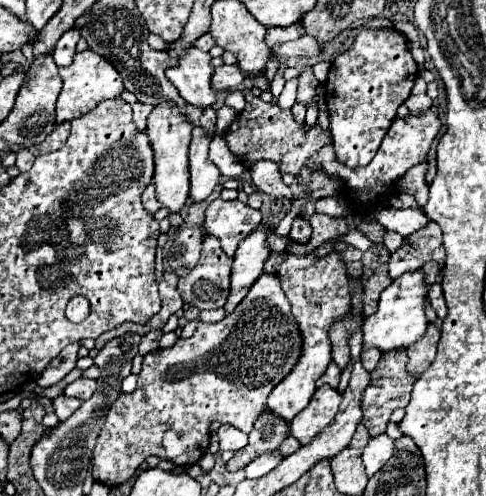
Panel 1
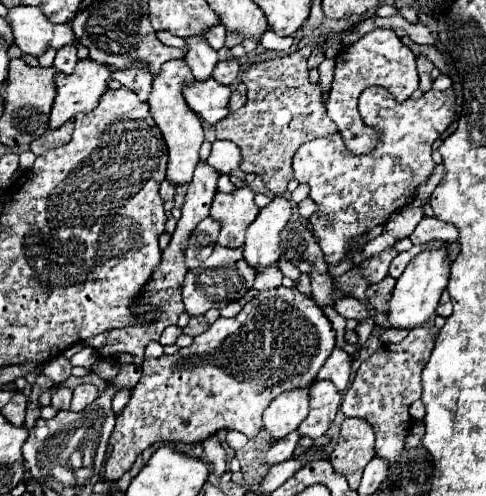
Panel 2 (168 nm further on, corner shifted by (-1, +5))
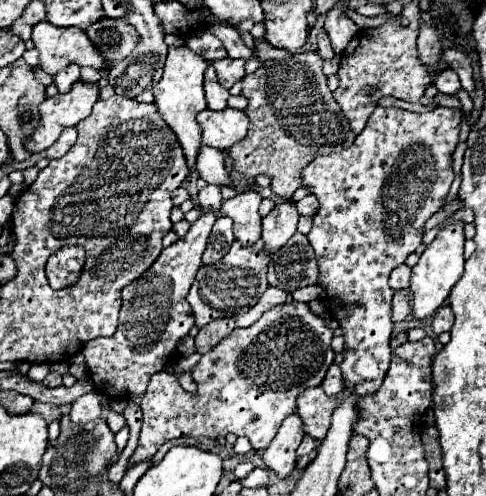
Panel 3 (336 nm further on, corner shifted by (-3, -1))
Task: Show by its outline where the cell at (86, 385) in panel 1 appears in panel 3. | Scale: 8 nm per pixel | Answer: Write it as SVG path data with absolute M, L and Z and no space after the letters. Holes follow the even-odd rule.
M90 392L80 396L78 400L72 402L72 410L70 410L70 420L72 424L84 426L90 420L96 420L102 416L102 404L100 404L100 394Z

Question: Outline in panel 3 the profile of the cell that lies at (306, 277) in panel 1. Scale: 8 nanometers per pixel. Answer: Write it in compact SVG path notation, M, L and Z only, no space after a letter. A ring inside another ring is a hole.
M294 412L290 414L284 424L280 426L276 438L264 450L264 464L278 474L278 478L288 478L296 468L296 450L304 438L300 416Z

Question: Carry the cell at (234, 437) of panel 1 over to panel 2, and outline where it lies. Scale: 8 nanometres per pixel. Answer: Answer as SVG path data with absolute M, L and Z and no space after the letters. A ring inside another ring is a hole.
M230 430L228 436L226 436L226 444L228 444L232 450L244 448L246 442L248 442L248 438L246 438L242 432L236 432L236 430Z

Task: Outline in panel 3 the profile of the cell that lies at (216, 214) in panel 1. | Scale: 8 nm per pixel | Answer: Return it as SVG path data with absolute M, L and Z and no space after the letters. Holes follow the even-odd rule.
M254 190L222 202L220 216L230 216L234 220L234 236L242 246L252 246L262 234L262 216L258 214L260 202L262 196Z

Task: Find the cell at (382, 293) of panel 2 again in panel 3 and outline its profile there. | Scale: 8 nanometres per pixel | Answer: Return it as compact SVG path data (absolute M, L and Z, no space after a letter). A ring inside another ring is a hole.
M398 290L392 298L392 320L402 322L406 316L412 314L412 292L410 290Z

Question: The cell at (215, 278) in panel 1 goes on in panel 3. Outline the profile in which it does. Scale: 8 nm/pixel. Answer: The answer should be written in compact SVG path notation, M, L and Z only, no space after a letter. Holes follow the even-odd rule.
M258 240L254 246L242 246L240 242L234 242L230 252L220 262L202 266L188 294L188 302L196 316L196 326L202 328L210 320L232 318L252 308L268 288L266 274L270 258L272 256L264 252L264 240Z

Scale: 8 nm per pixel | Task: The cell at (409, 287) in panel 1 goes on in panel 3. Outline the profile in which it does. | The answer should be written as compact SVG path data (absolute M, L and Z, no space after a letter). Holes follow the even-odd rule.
M458 220L458 222L452 222L450 226L444 226L436 234L434 242L426 246L418 264L412 268L410 290L414 292L414 298L412 298L414 316L416 318L432 316L442 306L442 302L448 298L450 290L460 280L462 272L464 272L464 222Z

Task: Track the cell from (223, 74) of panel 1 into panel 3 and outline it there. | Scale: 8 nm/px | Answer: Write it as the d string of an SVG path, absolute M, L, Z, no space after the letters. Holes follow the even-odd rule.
M222 58L222 60L216 60L212 62L214 70L216 70L216 76L218 76L218 82L224 86L224 88L232 88L238 80L242 80L246 76L244 72L244 60L232 60L232 58Z

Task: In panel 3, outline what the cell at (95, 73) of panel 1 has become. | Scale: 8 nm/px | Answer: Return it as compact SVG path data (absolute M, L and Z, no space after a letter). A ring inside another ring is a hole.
M76 82L68 94L56 94L38 108L40 124L24 142L24 148L32 154L50 148L62 134L64 128L76 126L80 120L90 116L94 102L98 100L98 84Z

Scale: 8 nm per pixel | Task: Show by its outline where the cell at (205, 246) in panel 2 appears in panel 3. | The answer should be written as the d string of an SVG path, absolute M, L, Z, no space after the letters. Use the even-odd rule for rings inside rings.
M220 216L212 228L212 234L208 238L208 246L206 252L202 256L204 264L212 264L218 262L232 246L234 242L234 234L232 234L232 220L226 216Z

